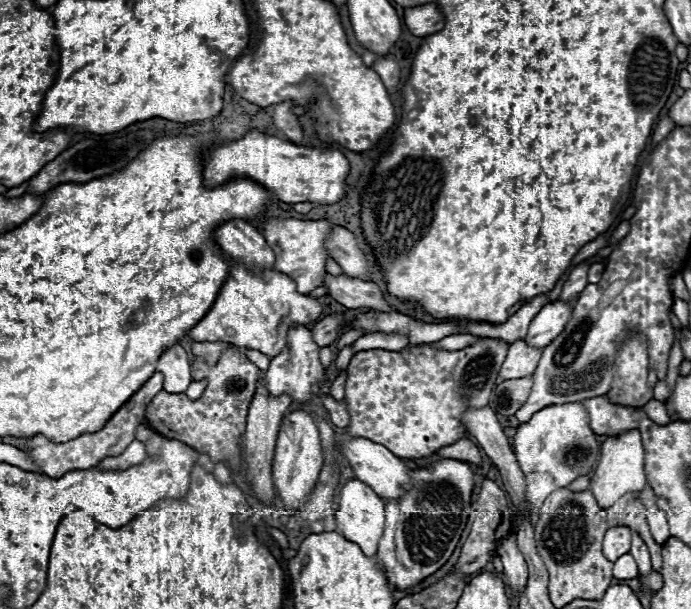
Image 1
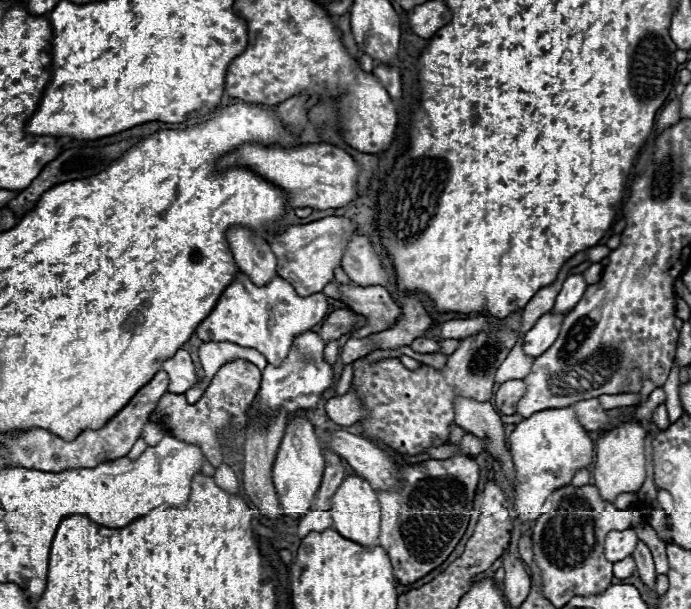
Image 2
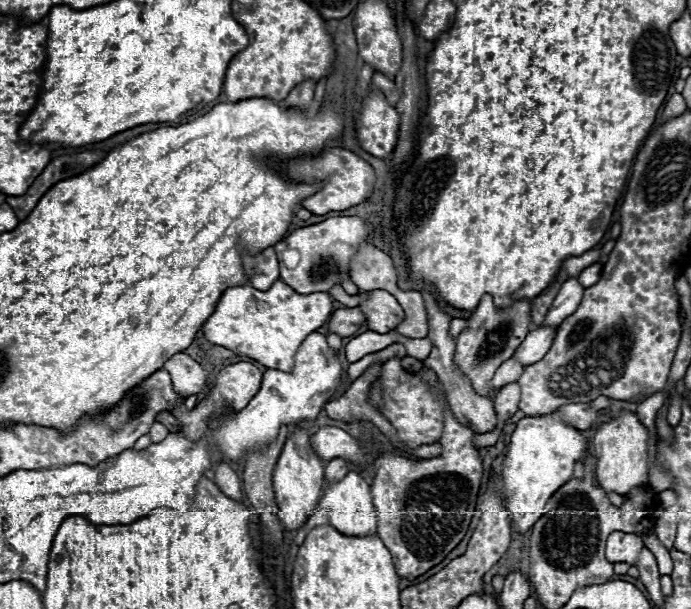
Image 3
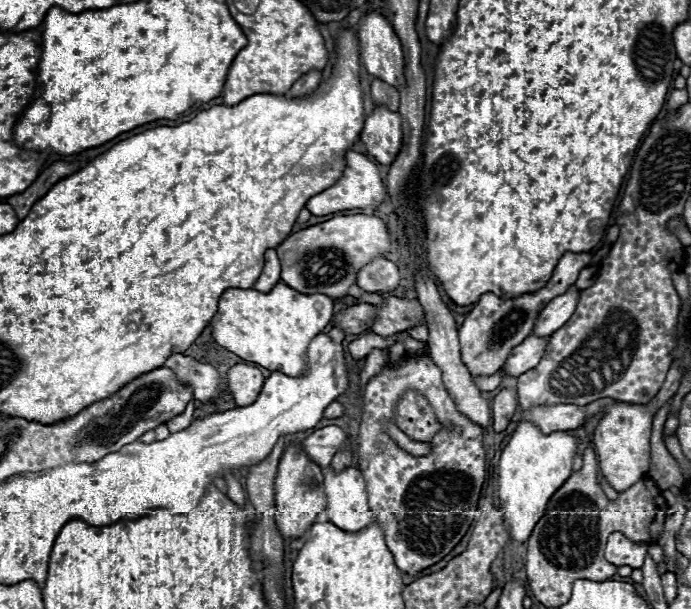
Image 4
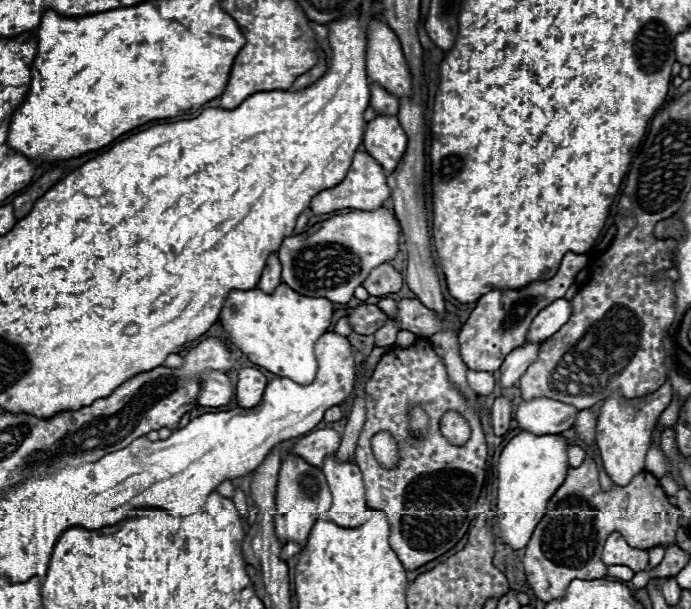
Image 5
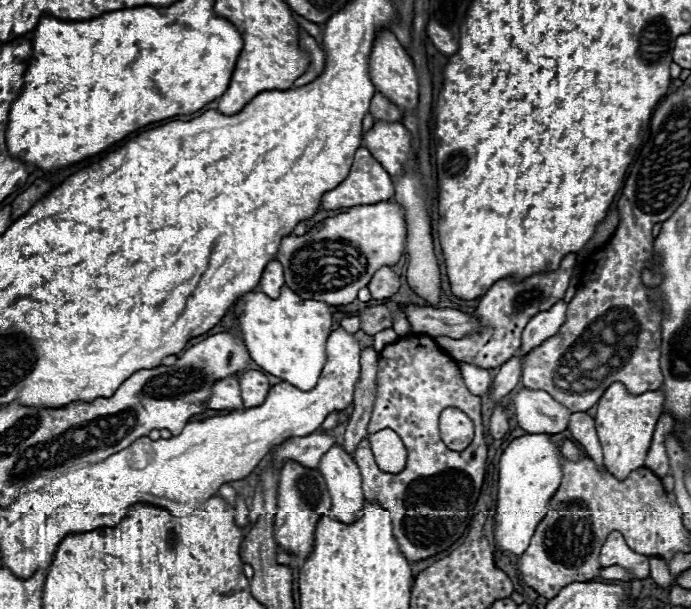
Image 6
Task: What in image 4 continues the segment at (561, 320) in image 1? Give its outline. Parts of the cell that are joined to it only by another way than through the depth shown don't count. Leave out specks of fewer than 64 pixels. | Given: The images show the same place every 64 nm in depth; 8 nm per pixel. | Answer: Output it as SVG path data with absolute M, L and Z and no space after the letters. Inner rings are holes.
M530 334L522 344L518 344L510 352L510 356L506 360L508 376L520 376L524 370L530 370L532 366L536 366L540 362L546 346L548 346L548 338Z

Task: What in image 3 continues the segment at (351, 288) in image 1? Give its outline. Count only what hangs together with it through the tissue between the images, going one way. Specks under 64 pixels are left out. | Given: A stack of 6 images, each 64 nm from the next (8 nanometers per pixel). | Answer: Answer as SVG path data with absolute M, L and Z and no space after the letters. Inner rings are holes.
M370 290L370 292L364 292L364 294L366 294L366 298L358 304L358 308L366 316L368 330L378 332L378 334L386 334L402 322L404 310L390 292Z

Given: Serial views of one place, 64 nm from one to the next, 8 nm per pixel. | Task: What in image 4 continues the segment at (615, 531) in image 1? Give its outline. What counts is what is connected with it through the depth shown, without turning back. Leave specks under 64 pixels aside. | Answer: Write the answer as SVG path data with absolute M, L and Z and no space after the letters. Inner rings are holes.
M614 532L606 544L606 560L614 566L640 568L646 552L648 552L648 544L632 542L630 538L626 538L620 532Z

